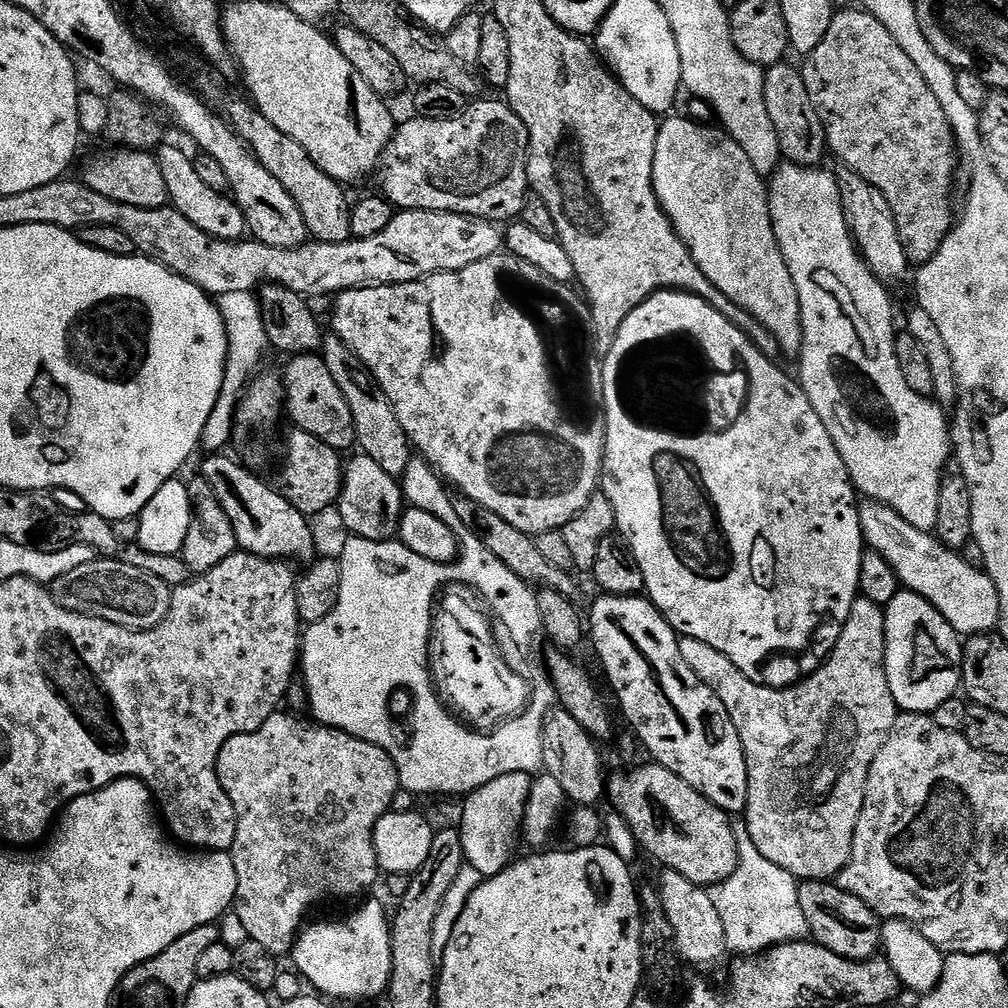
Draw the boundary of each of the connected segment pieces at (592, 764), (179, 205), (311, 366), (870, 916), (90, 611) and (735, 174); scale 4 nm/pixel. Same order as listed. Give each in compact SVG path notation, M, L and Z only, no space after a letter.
M553 706L546 714L542 726L543 771L562 785L565 797L573 805L590 808L599 805L600 799L605 799L606 775L604 776L604 764L600 761L600 752L596 747L597 741L563 707Z
M161 143L155 157L162 170L162 179L166 182L171 207L212 237L233 242L243 239L247 233L247 224L235 199L218 190L210 190L210 186L205 186L200 175L194 171L193 157L187 156L182 149L168 143Z
M307 352L301 356L291 357L287 361L288 369L282 372L284 391L286 393L286 416L293 420L295 427L306 434L314 434L326 446L334 446L338 453L347 453L347 448L357 447L354 430L354 414L350 414L350 406L338 390L338 382L326 370L323 355Z
M803 881L798 890L798 906L802 906L802 914L806 914L811 939L826 946L826 950L834 950L834 954L851 960L869 960L881 951L881 917L873 908L866 906L862 898L842 890L834 882Z
M97 558L75 567L50 584L50 591L57 602L71 612L97 616L123 628L137 630L153 628L163 622L170 610L172 589L162 582L162 578L154 578L154 574L138 570L138 566L130 566L123 558Z
M672 114L661 123L658 142L654 146L654 194L662 210L670 218L676 232L686 242L698 270L742 310L750 310L776 338L786 354L799 353L802 346L802 314L798 290L790 270L782 258L776 241L768 205L768 186L765 177L754 170L746 150L728 137L719 127L708 128L707 123L697 122L687 115Z

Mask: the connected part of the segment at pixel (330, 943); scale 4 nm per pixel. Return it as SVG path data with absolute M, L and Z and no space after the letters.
M367 900L345 920L332 920L329 924L309 923L297 935L290 960L296 963L295 971L305 981L308 979L316 987L313 989L325 997L335 998L337 1001L372 1000L375 996L383 997L388 991L392 977L390 912L378 901Z

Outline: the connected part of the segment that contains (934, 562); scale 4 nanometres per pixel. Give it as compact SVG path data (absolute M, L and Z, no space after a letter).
M861 499L860 529L864 535L864 543L869 549L882 554L890 566L894 566L894 574L898 574L901 585L907 591L918 594L950 622L950 626L961 637L979 636L993 631L1000 623L1000 603L998 590L983 567L963 560L959 551L947 548L937 540L932 532L918 530L918 526L910 526L902 514L898 514L890 506L877 500Z

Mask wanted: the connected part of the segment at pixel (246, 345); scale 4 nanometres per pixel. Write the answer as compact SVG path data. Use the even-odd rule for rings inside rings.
M238 290L235 294L222 294L218 297L218 307L226 326L228 357L218 402L214 402L214 410L210 410L210 418L206 418L206 430L202 430L200 439L200 448L208 454L220 454L227 449L224 447L231 442L232 432L237 431L236 410L239 408L249 384L261 371L260 363L263 362L264 355L270 352L266 322L262 318L260 297L256 292Z

